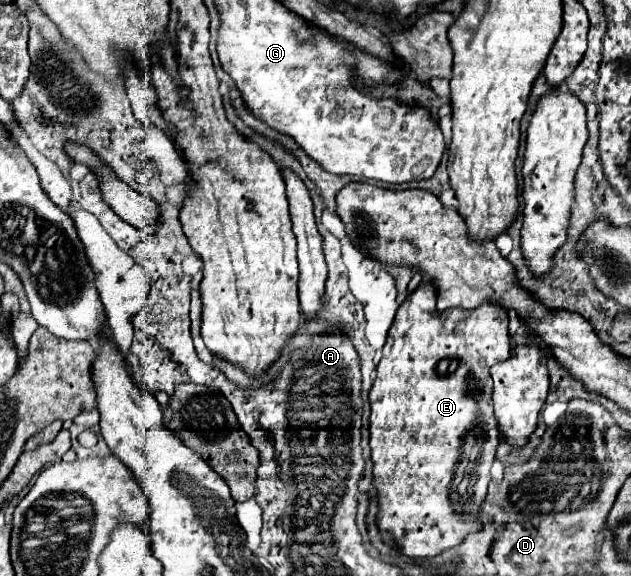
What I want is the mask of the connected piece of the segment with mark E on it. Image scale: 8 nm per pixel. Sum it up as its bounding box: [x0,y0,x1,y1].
[369,279,511,559]

